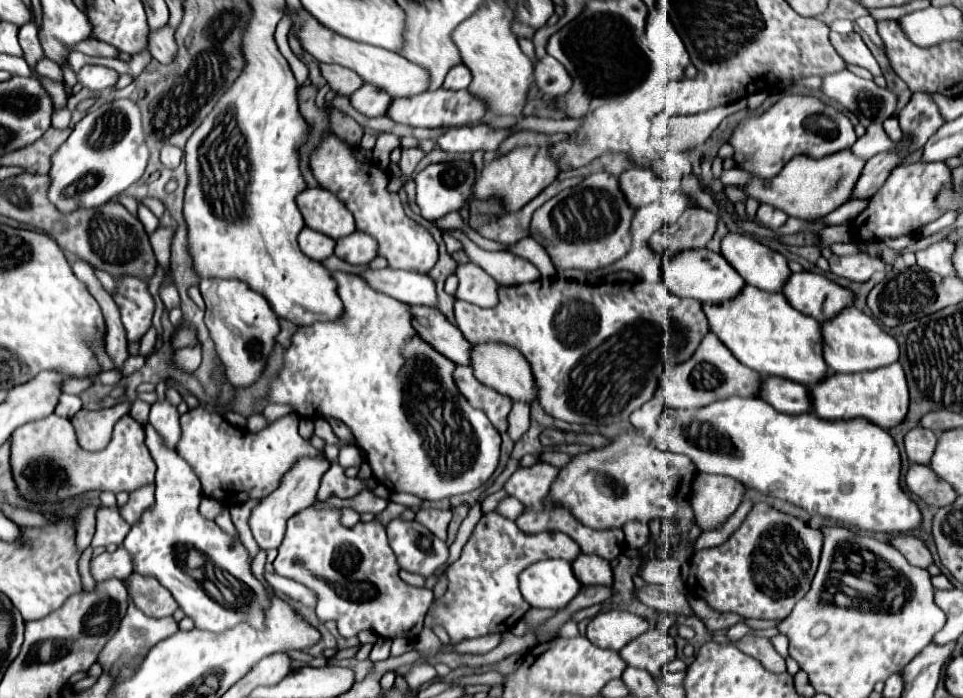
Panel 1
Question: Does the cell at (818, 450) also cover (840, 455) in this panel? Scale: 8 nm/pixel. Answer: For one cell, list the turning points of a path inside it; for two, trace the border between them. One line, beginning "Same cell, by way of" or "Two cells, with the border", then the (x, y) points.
Same cell, by way of (835, 457)

